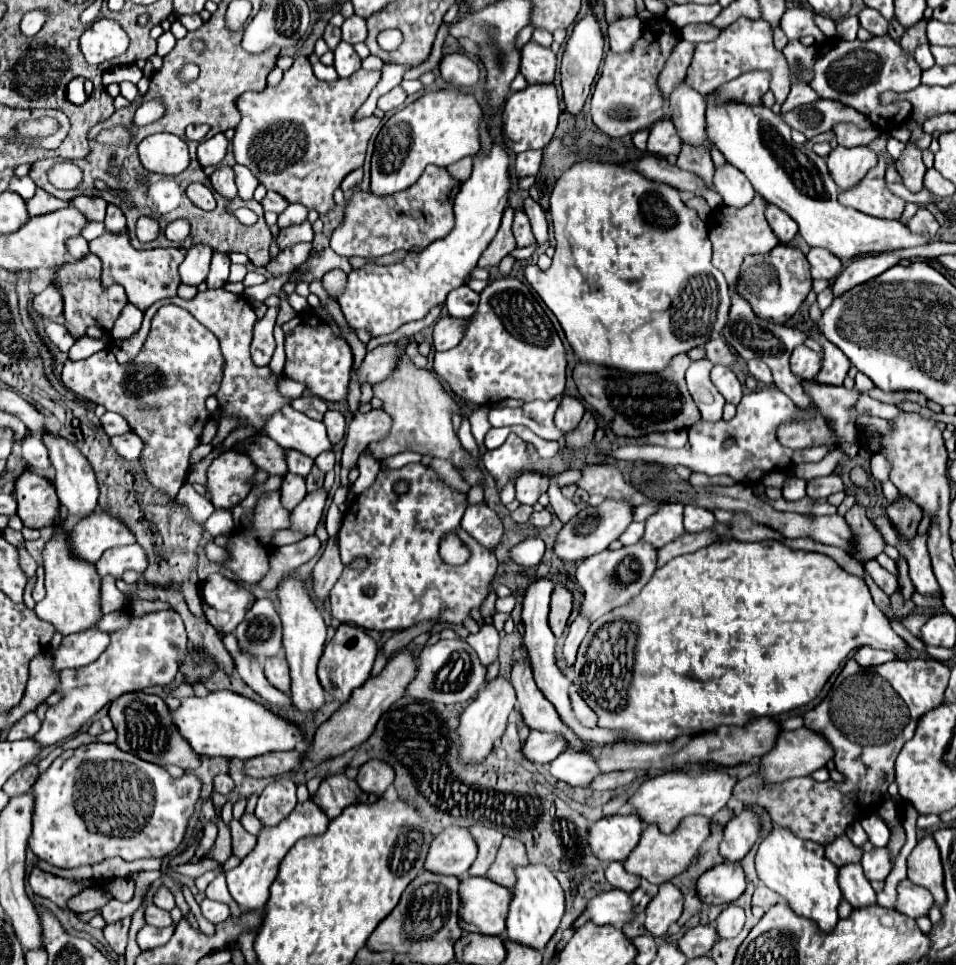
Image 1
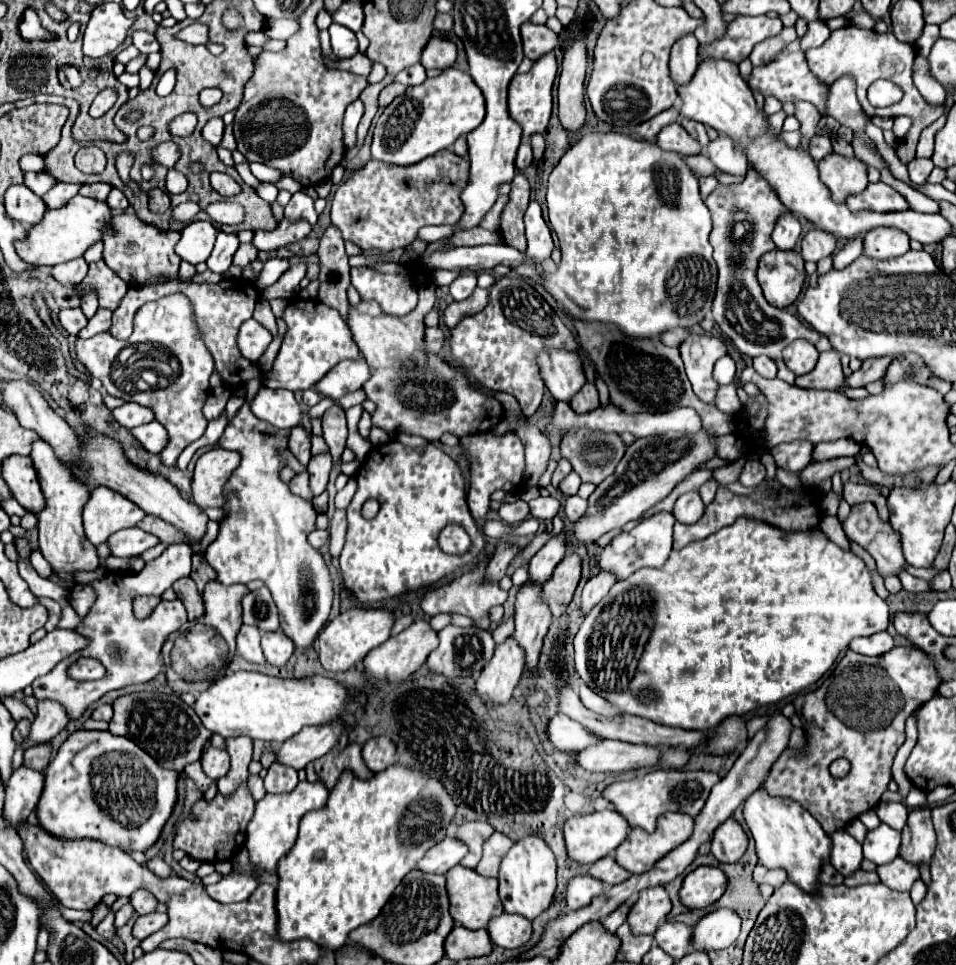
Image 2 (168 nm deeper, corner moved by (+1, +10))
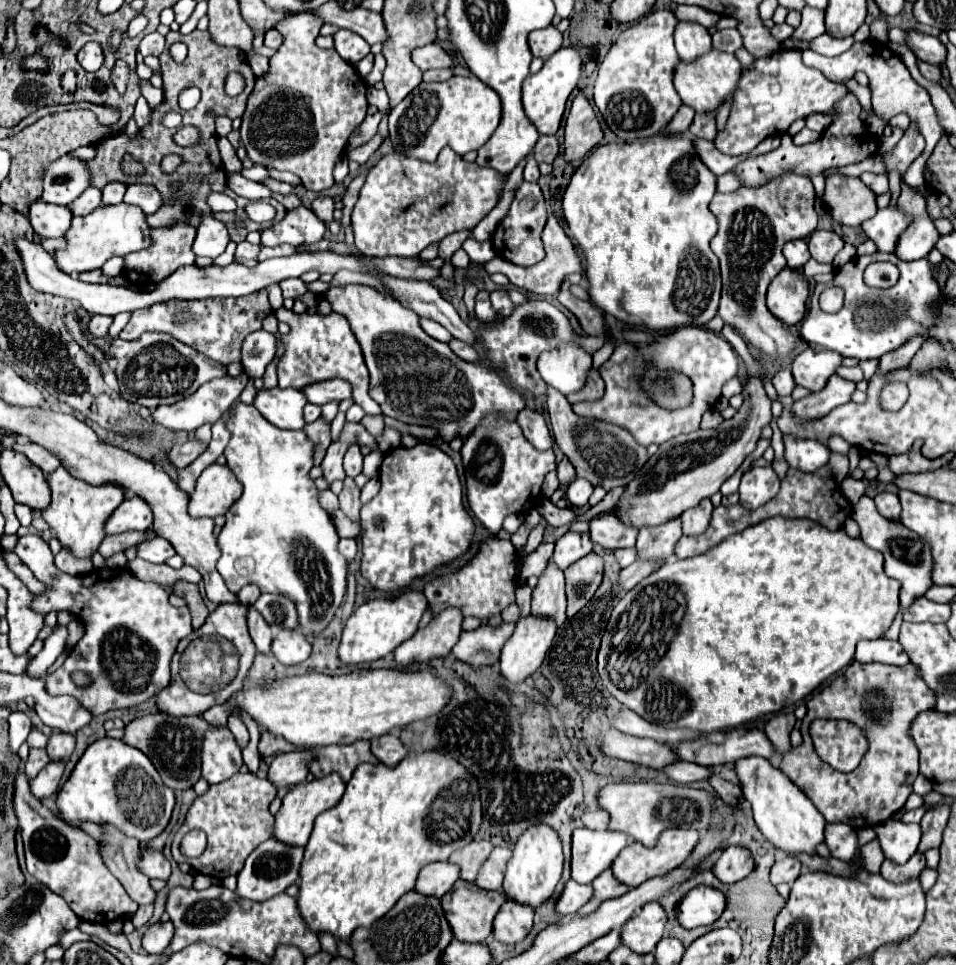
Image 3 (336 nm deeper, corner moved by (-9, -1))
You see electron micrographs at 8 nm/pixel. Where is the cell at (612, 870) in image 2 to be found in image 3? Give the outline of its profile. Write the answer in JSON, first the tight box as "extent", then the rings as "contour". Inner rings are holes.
{"extent":[576,871,628,917],"contour":[[[602,871],[592,881],[592,887],[594,887],[594,895],[592,895],[592,899],[584,907],[580,907],[580,911],[576,913],[578,917],[596,911],[600,907],[600,903],[606,901],[606,899],[614,899],[614,897],[620,897],[620,895],[628,893],[628,887],[622,885],[622,883],[618,883],[618,879],[614,879],[612,871]]]}

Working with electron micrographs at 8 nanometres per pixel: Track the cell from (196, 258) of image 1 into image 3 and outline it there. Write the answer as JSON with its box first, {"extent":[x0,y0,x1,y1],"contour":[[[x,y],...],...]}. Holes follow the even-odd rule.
{"extent":[192,215,230,259],"contour":[[[200,215],[200,227],[194,239],[194,247],[192,247],[198,257],[216,259],[218,255],[226,251],[228,241],[230,241],[228,229],[222,221],[214,219],[212,215]]]}

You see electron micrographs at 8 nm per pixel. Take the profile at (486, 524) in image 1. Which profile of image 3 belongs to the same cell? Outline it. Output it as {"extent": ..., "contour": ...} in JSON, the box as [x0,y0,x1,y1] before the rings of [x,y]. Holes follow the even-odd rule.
{"extent":[460,413,556,535],"contour":[[[488,413],[464,439],[460,453],[466,471],[468,505],[476,519],[494,535],[498,535],[498,531],[502,529],[504,517],[522,513],[528,505],[530,509],[534,507],[546,473],[556,469],[552,449],[538,451],[536,447],[532,447],[532,443],[522,435],[520,425],[516,421],[502,419],[500,413]]]}

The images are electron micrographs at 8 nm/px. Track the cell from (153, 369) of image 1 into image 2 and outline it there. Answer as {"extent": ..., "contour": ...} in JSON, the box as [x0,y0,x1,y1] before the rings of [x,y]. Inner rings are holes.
{"extent":[74,294,214,466],"contour":[[[172,294],[172,296],[164,296],[160,300],[144,304],[134,318],[134,332],[128,340],[116,340],[114,336],[110,336],[110,332],[102,332],[102,334],[96,334],[88,340],[76,340],[74,354],[76,354],[78,362],[88,370],[88,374],[102,382],[102,386],[106,388],[106,392],[110,396],[122,398],[126,402],[136,402],[136,404],[146,406],[154,412],[154,420],[158,420],[168,432],[168,444],[160,452],[162,464],[176,466],[180,452],[190,442],[198,440],[204,434],[208,420],[202,414],[202,406],[210,394],[208,378],[214,372],[214,360],[210,356],[210,350],[204,344],[204,338],[200,334],[198,324],[196,324],[192,302],[186,296]],[[144,376],[148,378],[148,382],[146,382],[148,386],[142,380]],[[140,380],[142,380],[142,384],[138,384]]]}

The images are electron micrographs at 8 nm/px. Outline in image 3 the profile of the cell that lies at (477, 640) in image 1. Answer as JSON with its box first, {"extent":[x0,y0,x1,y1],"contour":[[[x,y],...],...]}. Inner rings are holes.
{"extent":[424,537,520,621],"contour":[[[488,537],[480,543],[478,553],[472,557],[468,565],[464,565],[454,573],[434,577],[432,581],[428,581],[424,585],[424,595],[434,613],[440,613],[440,609],[446,607],[458,607],[464,613],[464,617],[474,615],[484,621],[490,615],[500,613],[514,601],[514,591],[516,591],[514,577],[518,577],[518,569],[520,569],[520,557],[514,545],[498,537]]]}

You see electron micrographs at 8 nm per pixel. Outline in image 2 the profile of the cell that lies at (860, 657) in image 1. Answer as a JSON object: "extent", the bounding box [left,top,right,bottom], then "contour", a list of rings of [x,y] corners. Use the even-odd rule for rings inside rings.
{"extent":[850,632,894,656],"contour":[[[880,632],[870,638],[854,638],[850,642],[850,650],[864,654],[864,656],[882,656],[892,648],[894,648],[894,640],[888,632]]]}

